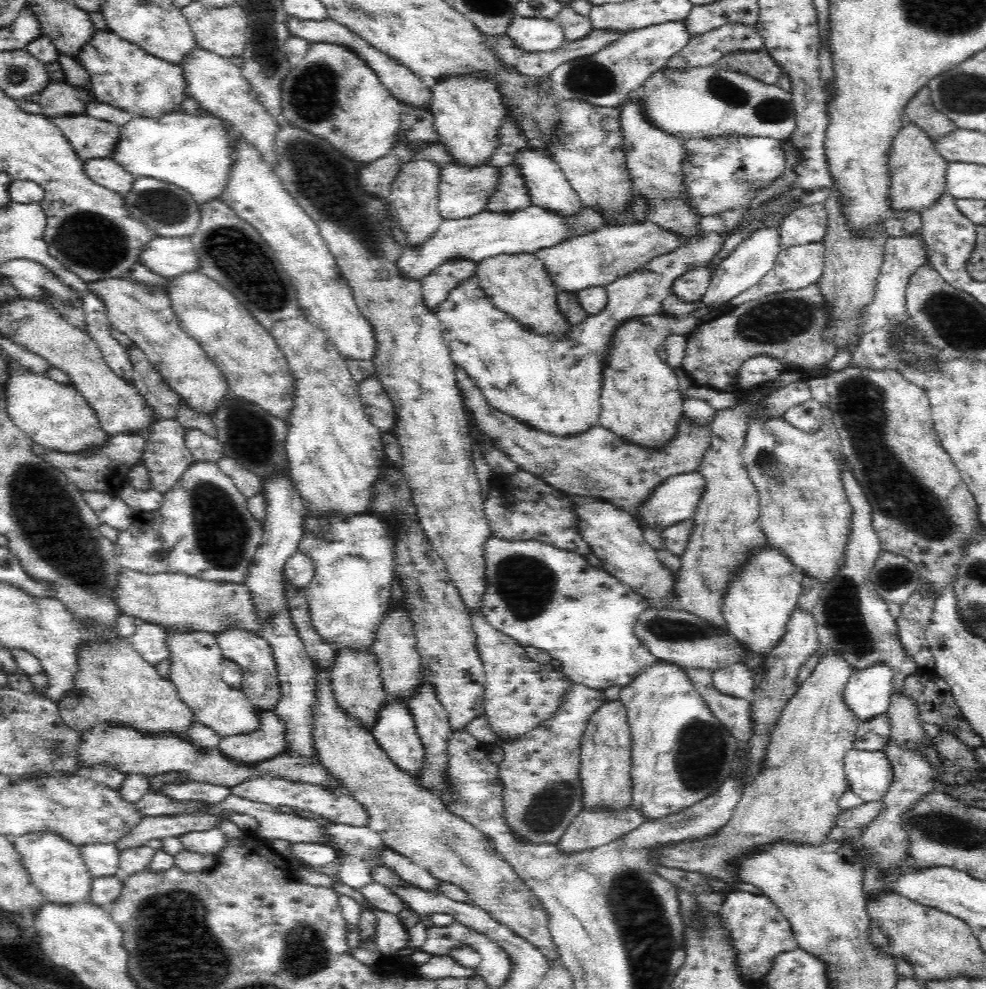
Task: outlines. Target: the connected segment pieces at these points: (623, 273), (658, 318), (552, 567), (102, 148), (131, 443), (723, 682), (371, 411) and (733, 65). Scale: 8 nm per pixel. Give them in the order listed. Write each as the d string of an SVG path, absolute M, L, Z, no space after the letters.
M645 220L625 227L598 228L592 233L570 236L568 240L530 255L542 265L543 271L558 291L576 293L588 288L606 287L643 268L654 257L668 254L678 248L677 240L661 228Z
M660 312L630 320L617 330L604 376L602 427L644 450L664 452L672 446L680 432L684 400L679 380L672 374L670 364L658 357L658 350L668 336L688 335L700 324L702 319L698 316L678 318Z
M495 535L492 536L489 546L486 548L486 553L488 553L488 560L486 560L486 577L488 577L490 584L488 594L486 594L484 600L485 608L483 612L485 618L495 628L498 628L507 636L514 638L522 647L534 646L534 648L548 652L552 659L562 662L562 671L569 677L569 680L572 680L572 683L575 683L577 686L586 686L587 688L602 692L608 688L612 688L612 686L620 686L621 689L624 689L633 686L642 674L649 672L650 668L654 668L654 664L657 664L658 660L654 658L654 656L651 656L650 653L642 647L640 641L634 637L634 620L640 616L640 612L648 610L646 601L606 570L596 569L583 556L554 548L548 544L531 542L507 543L496 540Z
M86 114L52 119L66 133L82 160L114 159L123 127Z
M122 435L122 436L110 436L110 442L106 448L102 448L101 451L96 452L86 452L86 455L67 455L60 454L58 452L52 452L50 449L44 448L39 444L33 444L33 451L39 457L46 459L50 464L54 465L54 468L58 469L60 472L63 472L74 486L77 486L83 493L86 492L100 492L106 494L110 497L118 497L120 490L126 486L128 482L128 474L144 464L145 456L144 452L148 446L148 441L146 438L142 438L138 435Z
M736 661L714 670L716 687L736 698L750 698L757 682L757 672L750 663Z
M378 375L358 381L358 392L366 415L381 431L392 431L397 417L385 386Z
M766 45L757 49L734 49L717 60L717 64L736 72L745 72L766 81L766 84L778 85L781 67L777 64Z

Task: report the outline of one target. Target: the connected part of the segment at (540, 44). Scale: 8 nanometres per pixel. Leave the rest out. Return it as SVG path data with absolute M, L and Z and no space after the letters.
M516 17L508 28L508 36L526 52L546 52L565 41L563 28L557 19Z

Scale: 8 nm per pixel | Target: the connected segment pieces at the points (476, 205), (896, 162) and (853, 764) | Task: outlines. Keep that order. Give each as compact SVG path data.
M449 164L443 170L441 204L439 209L445 219L461 219L487 211L491 199L500 191L503 181L503 168L486 166L480 169L462 169Z
M906 123L895 141L891 165L894 209L915 210L920 213L922 208L934 204L938 196L947 193L946 181L950 164L938 149L937 142L920 123Z
M850 750L844 760L852 792L867 803L883 802L894 784L894 765L886 752Z

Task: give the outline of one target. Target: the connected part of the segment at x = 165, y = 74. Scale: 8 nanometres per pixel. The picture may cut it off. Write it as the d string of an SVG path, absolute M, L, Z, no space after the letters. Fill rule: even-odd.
M98 30L96 40L94 40L92 46L86 48L86 52L82 54L82 60L79 62L86 67L92 77L92 94L94 98L131 114L132 119L150 118L160 120L164 116L172 114L172 112L180 111L180 108L183 108L191 98L189 80L186 77L184 68L142 50L139 46L121 39L114 32L108 34Z

